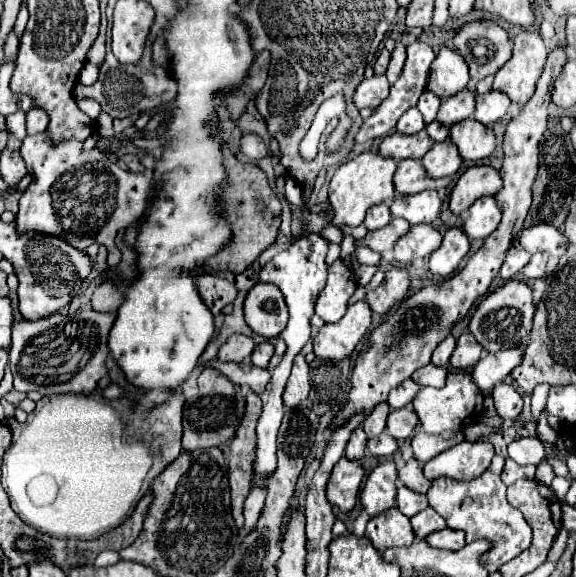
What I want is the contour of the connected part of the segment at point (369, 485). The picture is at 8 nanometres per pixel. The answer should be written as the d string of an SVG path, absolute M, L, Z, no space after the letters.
M385 461L369 473L361 491L361 503L363 507L367 505L365 511L371 517L395 505L395 493L397 493L395 483L397 483L397 469L393 461Z

